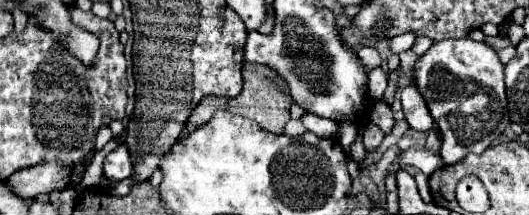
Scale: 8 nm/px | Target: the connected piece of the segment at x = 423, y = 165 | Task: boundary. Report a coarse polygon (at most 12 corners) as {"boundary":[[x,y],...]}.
{"boundary":[[424,147],[398,153],[398,167],[416,165],[424,175],[444,163]]}

